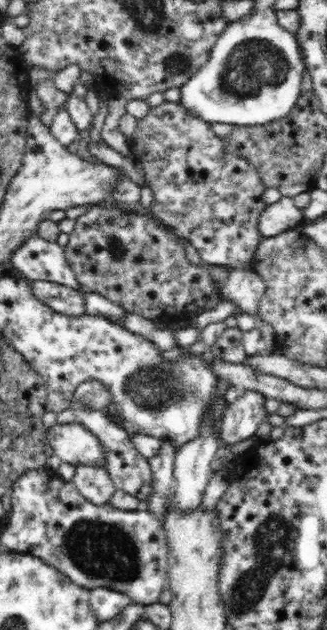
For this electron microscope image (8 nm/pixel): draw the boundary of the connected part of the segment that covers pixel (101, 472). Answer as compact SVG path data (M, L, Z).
M91 463L74 466L72 481L79 493L96 505L110 504L111 496L116 490L109 472L101 466L93 466Z

